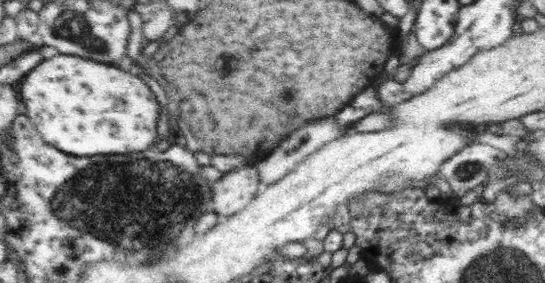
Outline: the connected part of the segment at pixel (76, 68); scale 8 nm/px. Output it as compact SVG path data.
M58 55L38 63L20 85L28 117L42 139L68 155L126 155L156 145L156 121L160 105L146 79L120 71L112 65Z

